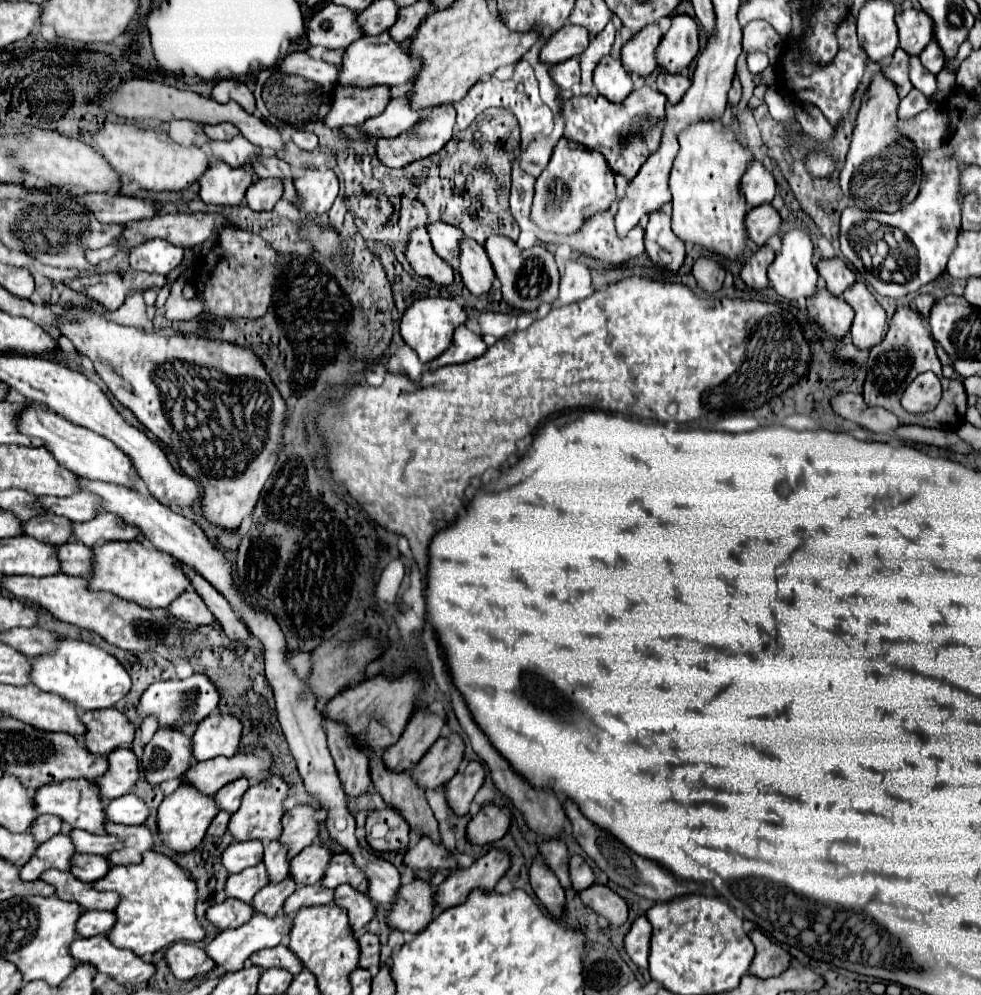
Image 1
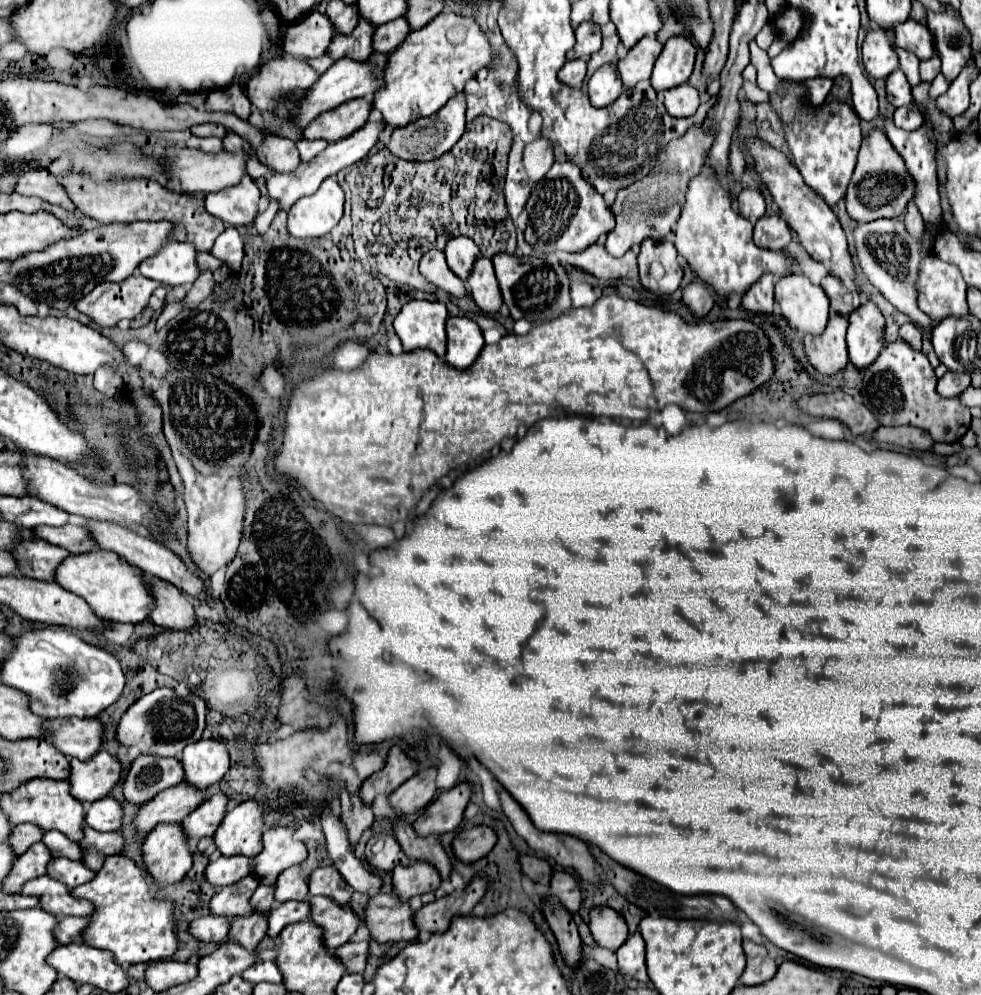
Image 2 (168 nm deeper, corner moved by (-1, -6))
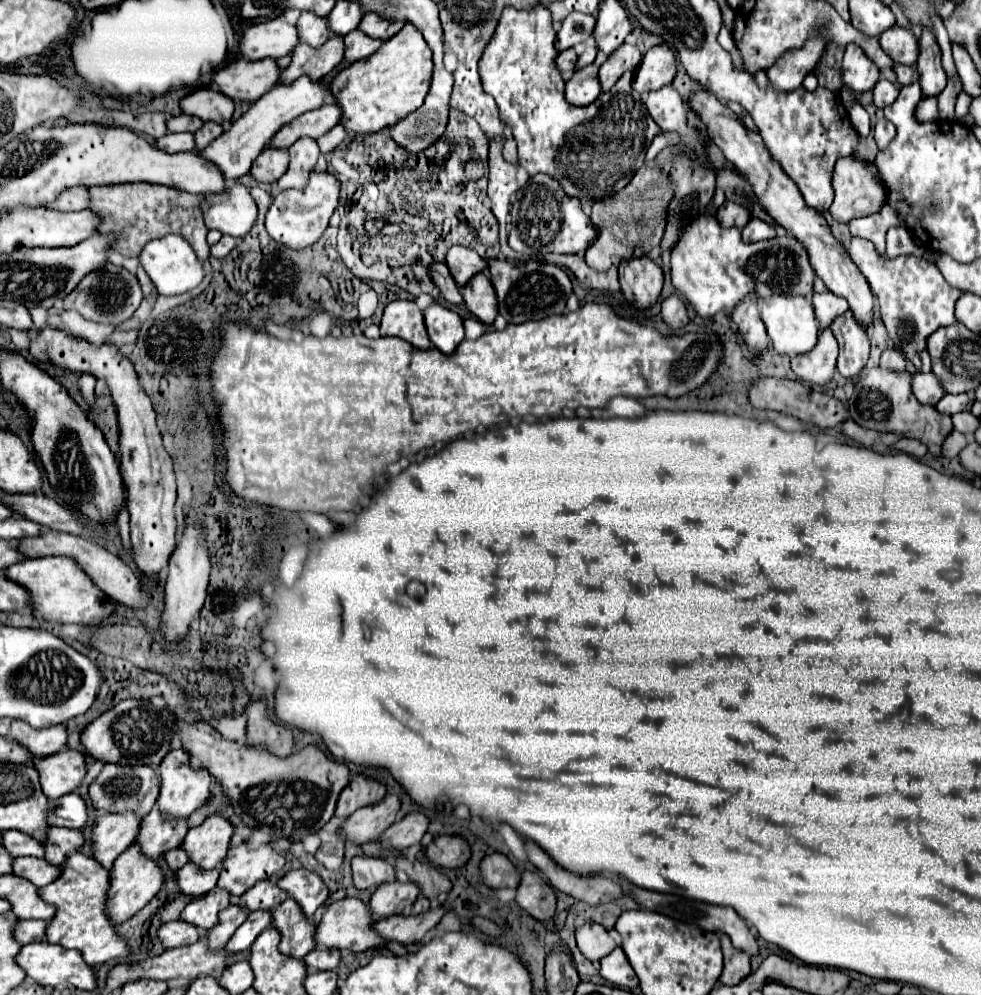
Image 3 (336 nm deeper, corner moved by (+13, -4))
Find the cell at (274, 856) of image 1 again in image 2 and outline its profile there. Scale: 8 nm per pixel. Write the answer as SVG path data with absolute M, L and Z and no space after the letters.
M258 886L256 892L250 898L250 906L258 914L270 912L272 906L274 906L274 888L270 888L270 886Z

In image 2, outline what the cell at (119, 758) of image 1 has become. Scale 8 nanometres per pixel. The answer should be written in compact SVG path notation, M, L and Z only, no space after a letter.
M100 750L90 760L70 760L70 794L80 802L94 802L114 788L120 780L122 766L106 750Z

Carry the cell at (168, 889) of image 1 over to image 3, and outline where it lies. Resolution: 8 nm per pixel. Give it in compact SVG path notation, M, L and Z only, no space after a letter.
M80 852L68 856L60 878L40 890L40 896L58 908L56 916L50 920L46 928L48 942L80 950L90 966L100 966L112 958L128 956L130 954L128 940L124 936L118 936L116 926L112 924L106 912L108 886L110 886L110 870L100 866L100 862Z

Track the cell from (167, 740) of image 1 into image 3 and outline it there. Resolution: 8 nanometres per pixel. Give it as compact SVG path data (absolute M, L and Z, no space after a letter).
M106 764L100 776L90 784L90 798L94 808L102 808L106 812L124 812L136 810L138 816L146 816L156 798L160 794L160 776L152 766L120 766L120 764Z

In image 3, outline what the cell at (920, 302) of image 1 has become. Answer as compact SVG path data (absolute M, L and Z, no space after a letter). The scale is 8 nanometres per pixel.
M888 348L888 350L882 352L880 366L890 368L890 370L904 370L906 358L904 358L904 354L902 354L898 348Z

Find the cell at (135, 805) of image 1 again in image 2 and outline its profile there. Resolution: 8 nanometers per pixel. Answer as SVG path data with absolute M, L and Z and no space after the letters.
M110 796L100 798L92 804L86 804L84 822L86 822L86 826L90 826L98 832L114 832L122 824L122 808Z

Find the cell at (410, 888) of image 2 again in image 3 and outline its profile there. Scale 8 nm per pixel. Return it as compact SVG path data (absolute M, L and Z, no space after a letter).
M386 882L384 886L378 886L376 892L370 898L370 910L376 920L402 914L408 906L414 904L416 896L420 894L420 888L414 882Z

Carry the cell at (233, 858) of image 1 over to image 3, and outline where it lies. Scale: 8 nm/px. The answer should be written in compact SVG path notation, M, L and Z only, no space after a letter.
M188 862L186 866L178 870L180 892L190 894L190 896L204 896L216 886L218 876L220 876L220 868L200 870L200 866L196 866L194 862Z

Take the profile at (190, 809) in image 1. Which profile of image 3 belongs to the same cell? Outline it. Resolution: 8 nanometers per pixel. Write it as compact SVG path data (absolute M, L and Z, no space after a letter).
M132 844L126 852L122 852L112 868L112 886L108 892L108 914L112 922L122 924L128 918L132 918L140 908L144 908L152 896L160 890L164 884L164 868L158 864L158 860L152 860L144 856L138 844Z

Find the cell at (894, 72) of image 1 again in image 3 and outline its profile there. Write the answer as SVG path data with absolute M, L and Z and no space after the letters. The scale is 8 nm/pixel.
M880 78L872 92L874 92L874 104L878 108L884 108L884 106L892 104L898 98L898 86L894 86L892 82L888 82L886 78Z

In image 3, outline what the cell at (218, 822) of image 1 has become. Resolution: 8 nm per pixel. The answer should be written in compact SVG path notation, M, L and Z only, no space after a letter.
M174 848L174 850L170 850L170 852L166 852L166 862L172 866L172 868L182 868L184 864L188 864L190 862L190 858L188 858L188 854L182 850L182 848Z

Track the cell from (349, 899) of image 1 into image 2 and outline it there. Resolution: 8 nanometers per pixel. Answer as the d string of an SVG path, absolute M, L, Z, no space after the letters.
M312 894L306 896L306 902L310 904L308 920L322 928L322 942L328 950L336 950L338 946L346 944L356 932L358 918L350 908L332 904L332 900L326 900L326 896Z

